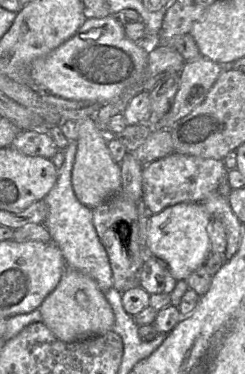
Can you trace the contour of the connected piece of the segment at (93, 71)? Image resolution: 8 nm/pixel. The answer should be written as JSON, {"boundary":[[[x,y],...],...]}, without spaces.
{"boundary":[[[116,16],[86,18],[71,38],[32,62],[31,77],[40,91],[102,106],[119,97],[142,75],[147,59],[148,53],[140,43],[127,38],[124,24]]]}

